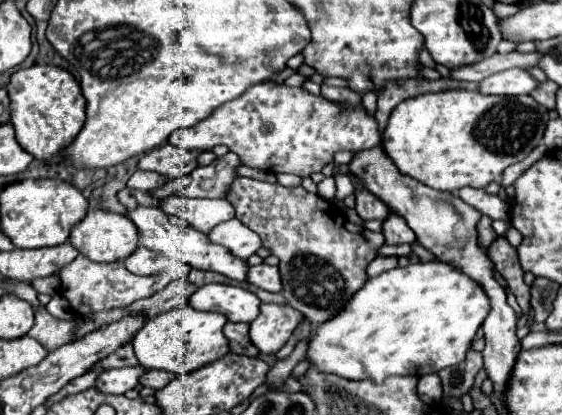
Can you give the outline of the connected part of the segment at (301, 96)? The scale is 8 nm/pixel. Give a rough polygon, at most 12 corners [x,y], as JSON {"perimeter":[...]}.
{"perimeter":[[261,81],[167,139],[309,177],[381,145],[363,105]]}

